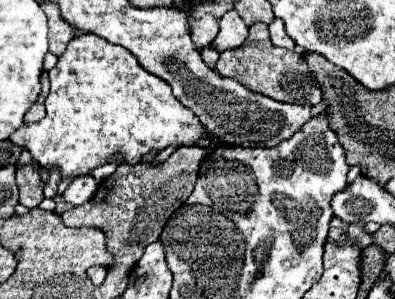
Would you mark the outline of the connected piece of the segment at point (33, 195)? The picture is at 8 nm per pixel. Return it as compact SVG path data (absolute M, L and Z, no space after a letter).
M31 166L17 168L17 186L19 186L19 202L21 204L33 204L33 208L45 198L43 189L44 183L39 178L39 172Z

